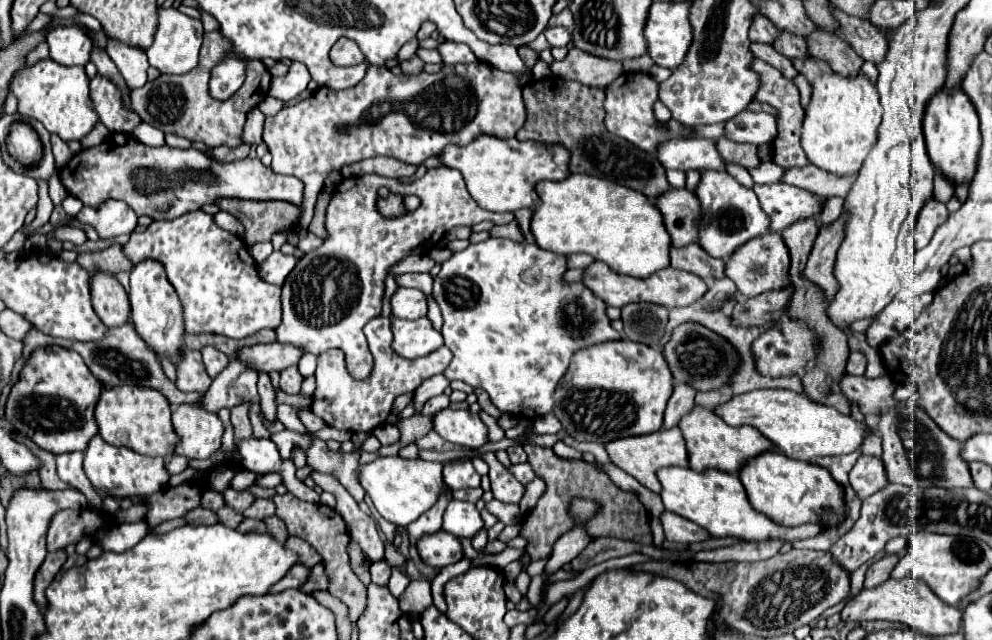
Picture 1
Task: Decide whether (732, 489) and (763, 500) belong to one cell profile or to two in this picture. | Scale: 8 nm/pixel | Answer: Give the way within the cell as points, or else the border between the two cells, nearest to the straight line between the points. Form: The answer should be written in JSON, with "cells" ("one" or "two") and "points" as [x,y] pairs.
{"cells":"two","points":[[737,474],[740,481],[742,481],[742,485],[746,488],[746,493],[752,507],[755,507],[756,511],[763,513],[774,523],[778,524]]}

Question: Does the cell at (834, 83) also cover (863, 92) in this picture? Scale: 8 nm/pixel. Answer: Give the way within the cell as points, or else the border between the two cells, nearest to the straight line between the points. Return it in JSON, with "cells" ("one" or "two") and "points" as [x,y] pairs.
{"cells":"one","points":[[849,93]]}

